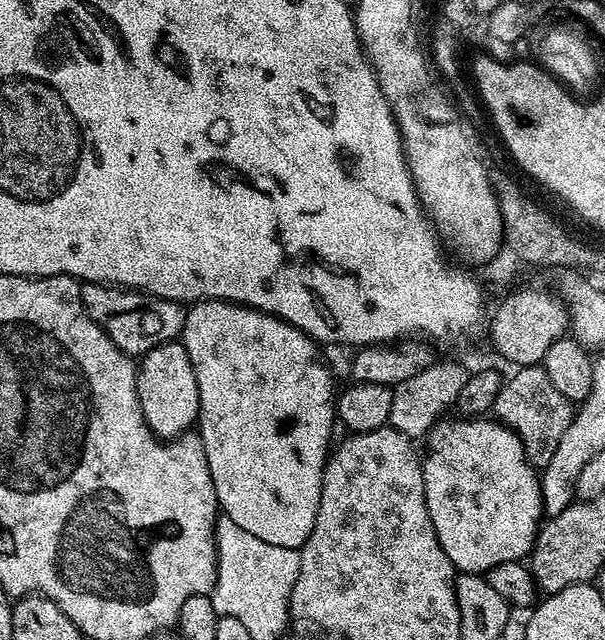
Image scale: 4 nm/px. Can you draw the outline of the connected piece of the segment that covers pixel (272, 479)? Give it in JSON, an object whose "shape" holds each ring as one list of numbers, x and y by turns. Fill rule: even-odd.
{"shape":[[196,301,186,310,186,322,180,338,183,347,192,359,192,371,196,371,196,387,200,395,196,432,202,439,204,455,208,455,208,471,212,475,212,487,216,487,218,508,232,523,237,523,248,535,264,539,264,543,276,543,276,547,292,547,301,550,302,544,312,535,312,523,316,523,316,511,320,507,322,494,322,472,326,469,328,454,332,449,330,436,336,429,336,388,334,377,318,354,319,342,304,331,292,327,286,321,261,313,259,309,249,309,246,305,231,305,228,301]]}

